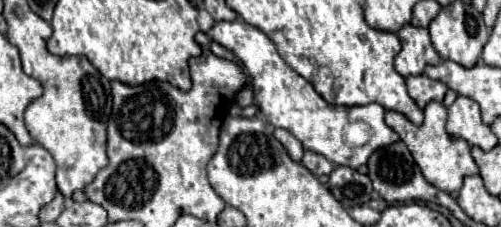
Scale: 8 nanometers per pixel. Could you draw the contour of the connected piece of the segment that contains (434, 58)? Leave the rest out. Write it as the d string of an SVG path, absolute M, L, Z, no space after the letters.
M404 25L398 33L402 51L396 55L394 67L402 77L422 75L428 65L438 65L440 57L430 43L428 29L418 29L414 25Z

